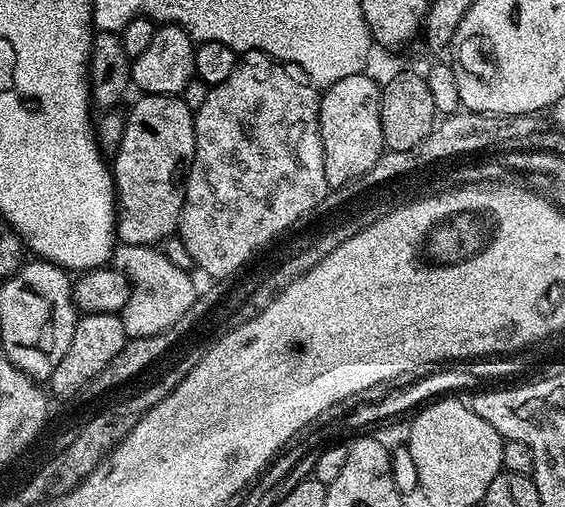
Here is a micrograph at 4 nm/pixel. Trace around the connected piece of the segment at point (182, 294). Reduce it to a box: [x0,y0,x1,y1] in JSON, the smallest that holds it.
[112,243,191,337]

